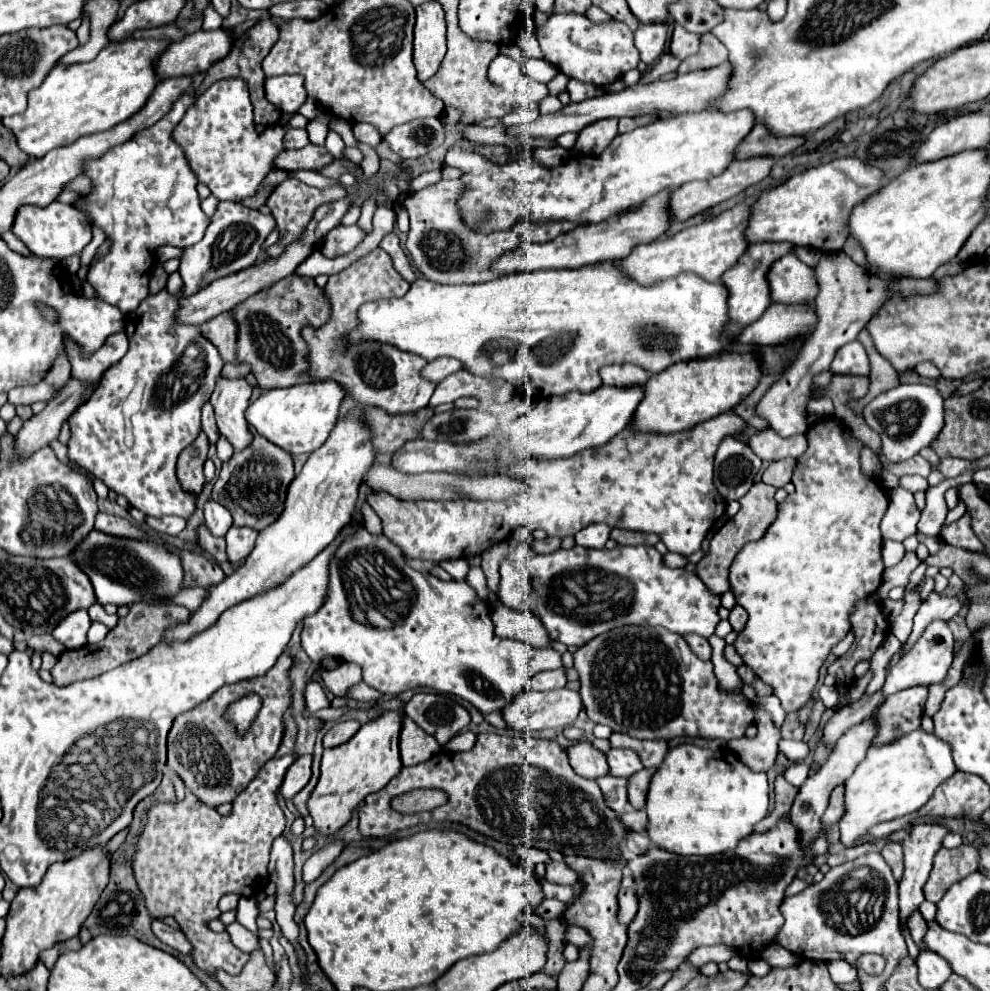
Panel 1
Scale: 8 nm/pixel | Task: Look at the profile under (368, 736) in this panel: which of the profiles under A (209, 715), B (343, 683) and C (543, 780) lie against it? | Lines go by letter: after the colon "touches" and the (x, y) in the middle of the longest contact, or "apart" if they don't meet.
A: apart
B: apart
C: touches (381, 788)

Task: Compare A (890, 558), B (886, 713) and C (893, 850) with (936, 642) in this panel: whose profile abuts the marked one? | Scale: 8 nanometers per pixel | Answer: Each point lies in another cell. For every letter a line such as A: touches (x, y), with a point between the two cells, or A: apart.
A: apart
B: touches (905, 689)
C: apart

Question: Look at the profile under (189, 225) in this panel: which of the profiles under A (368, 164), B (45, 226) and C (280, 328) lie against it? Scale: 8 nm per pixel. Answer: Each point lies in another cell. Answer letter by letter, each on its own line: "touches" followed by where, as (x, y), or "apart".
A: apart
B: touches (83, 213)
C: apart

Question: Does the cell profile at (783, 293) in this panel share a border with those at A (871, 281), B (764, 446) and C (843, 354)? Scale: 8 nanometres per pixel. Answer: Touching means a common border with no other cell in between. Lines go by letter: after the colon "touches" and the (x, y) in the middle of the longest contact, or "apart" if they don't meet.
A: touches (817, 285)
B: apart
C: apart

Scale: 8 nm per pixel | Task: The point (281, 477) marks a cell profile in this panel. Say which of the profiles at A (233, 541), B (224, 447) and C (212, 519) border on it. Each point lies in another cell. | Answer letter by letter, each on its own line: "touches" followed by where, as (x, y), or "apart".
A: touches (247, 527)
B: touches (229, 458)
C: touches (225, 507)

